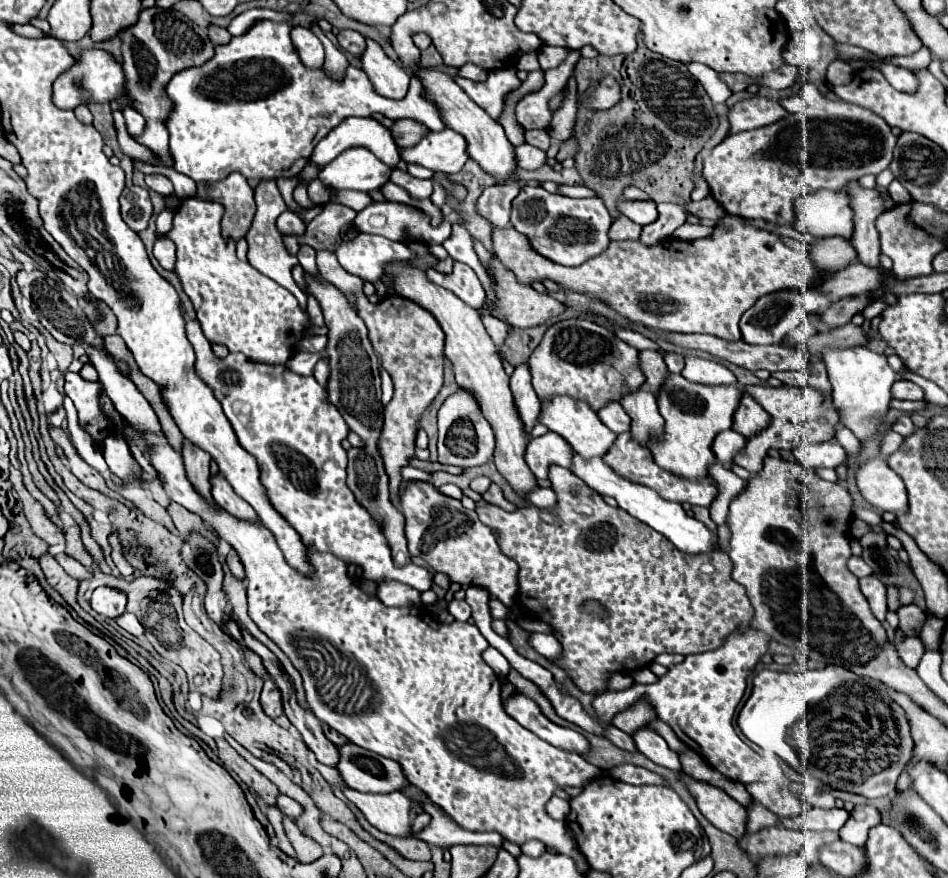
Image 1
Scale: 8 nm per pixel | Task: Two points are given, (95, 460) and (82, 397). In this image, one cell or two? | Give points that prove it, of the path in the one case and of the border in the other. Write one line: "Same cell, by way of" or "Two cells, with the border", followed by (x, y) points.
Two cells, with the border (65, 395), (75, 404), (81, 427), (88, 431), (89, 435), (101, 446)

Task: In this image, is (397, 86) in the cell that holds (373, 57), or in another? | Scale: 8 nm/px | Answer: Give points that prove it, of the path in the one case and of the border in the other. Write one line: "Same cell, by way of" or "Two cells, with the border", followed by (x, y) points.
Same cell, by way of (380, 60)

